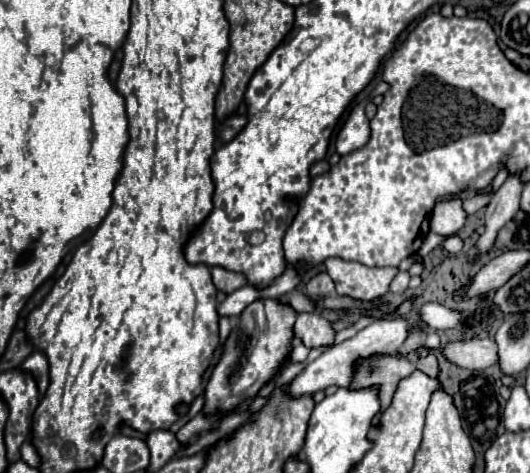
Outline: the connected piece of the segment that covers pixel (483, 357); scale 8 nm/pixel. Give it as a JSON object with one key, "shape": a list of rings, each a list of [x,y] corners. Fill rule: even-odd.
{"shape":[[[470,339],[470,341],[452,341],[438,349],[438,353],[448,359],[452,365],[462,369],[486,369],[498,363],[496,345],[492,339]]]}

